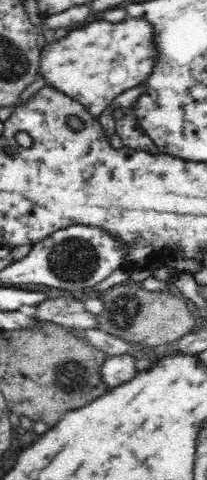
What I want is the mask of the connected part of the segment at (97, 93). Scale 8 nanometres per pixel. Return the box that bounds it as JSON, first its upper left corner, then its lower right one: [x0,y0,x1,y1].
[37,18,157,118]

